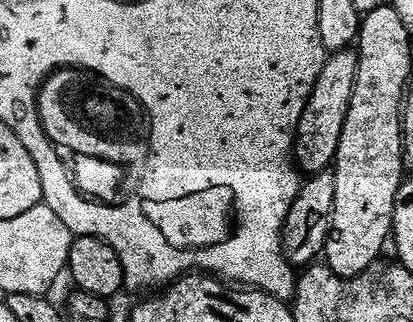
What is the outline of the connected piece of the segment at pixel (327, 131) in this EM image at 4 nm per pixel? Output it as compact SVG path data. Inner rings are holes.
M351 49L330 52L323 60L323 68L319 70L317 81L313 85L310 97L307 98L307 104L299 118L299 125L295 128L293 140L294 162L300 168L303 166L307 173L314 173L332 166L347 106L351 100L351 87L355 83L358 60L358 54Z

